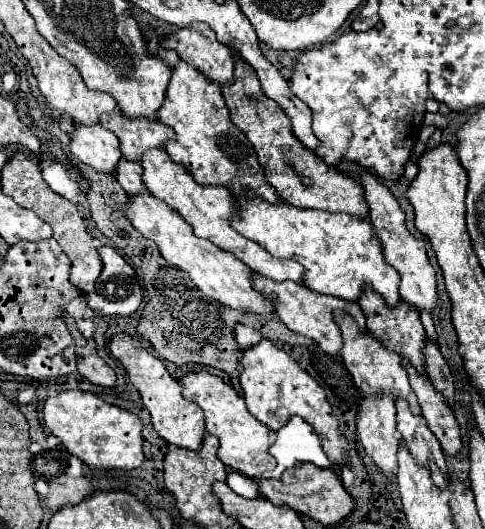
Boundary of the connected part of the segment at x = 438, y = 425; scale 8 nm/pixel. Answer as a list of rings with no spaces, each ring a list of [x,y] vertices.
[[[404,361],[404,367],[408,369],[410,377],[410,387],[418,395],[418,403],[422,407],[422,415],[428,421],[430,431],[436,435],[436,439],[442,445],[442,451],[448,457],[456,457],[462,449],[462,439],[460,439],[460,427],[442,399],[442,395],[434,389],[432,381],[424,375],[420,375],[408,361]]]

